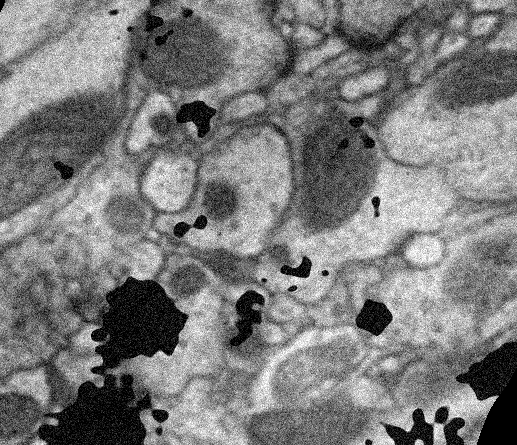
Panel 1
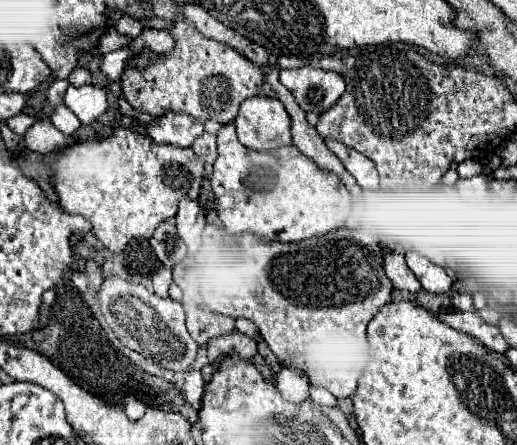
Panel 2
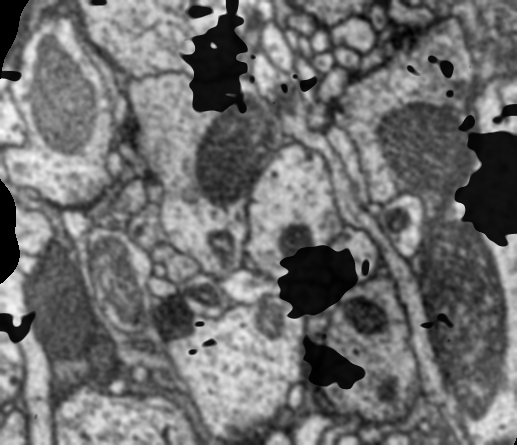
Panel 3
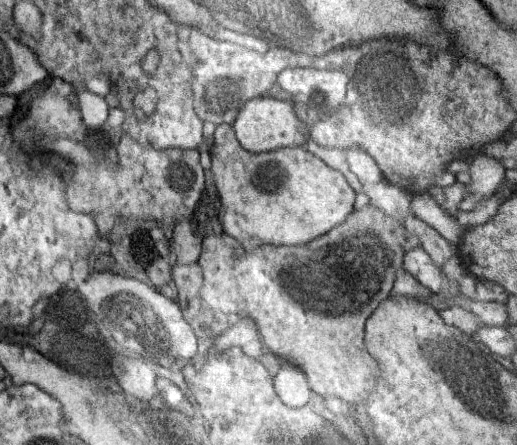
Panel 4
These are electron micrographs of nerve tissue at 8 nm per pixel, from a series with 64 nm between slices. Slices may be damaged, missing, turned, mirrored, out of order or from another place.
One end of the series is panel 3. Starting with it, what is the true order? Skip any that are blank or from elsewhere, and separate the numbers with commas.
3, 2, 1, 4

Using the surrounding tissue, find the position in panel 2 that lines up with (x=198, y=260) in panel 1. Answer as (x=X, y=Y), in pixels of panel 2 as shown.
(x=202, y=179)

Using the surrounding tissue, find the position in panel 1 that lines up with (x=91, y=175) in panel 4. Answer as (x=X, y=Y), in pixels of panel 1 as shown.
(x=154, y=362)

